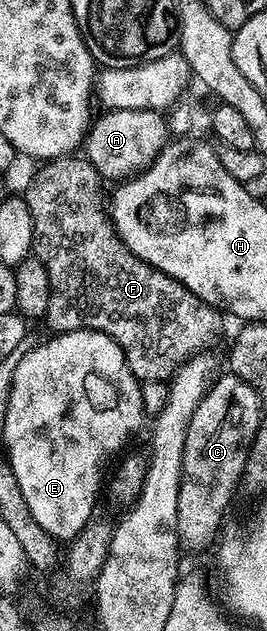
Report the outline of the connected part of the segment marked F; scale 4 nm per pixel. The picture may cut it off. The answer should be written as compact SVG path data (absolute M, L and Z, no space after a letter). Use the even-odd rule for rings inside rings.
M62 157L59 159L50 159L37 171L37 176L29 183L29 188L23 192L25 204L31 209L31 221L33 222L33 249L32 254L39 260L43 261L43 269L47 269L47 277L51 280L51 299L47 301L47 313L44 322L49 323L51 331L60 333L63 331L102 331L107 333L121 346L125 354L127 365L133 369L133 376L139 381L159 382L168 381L173 378L173 374L181 364L186 363L188 359L192 359L194 355L200 355L206 350L205 347L217 334L221 331L222 312L214 309L210 303L205 303L199 297L195 297L195 293L191 293L191 289L184 287L179 281L175 281L175 277L167 277L167 273L163 273L159 269L155 269L151 265L147 265L139 257L135 257L127 249L127 245L123 245L123 241L117 238L117 230L113 228L113 224L107 214L107 203L101 199L101 186L103 180L101 174L89 164L89 160L84 157Z

